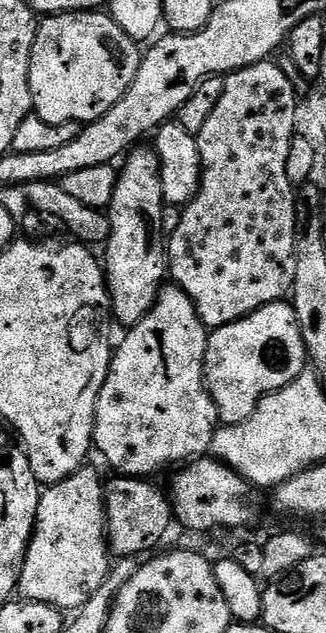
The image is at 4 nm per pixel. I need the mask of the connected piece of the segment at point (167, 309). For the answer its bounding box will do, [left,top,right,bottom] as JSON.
[93,284,219,478]

